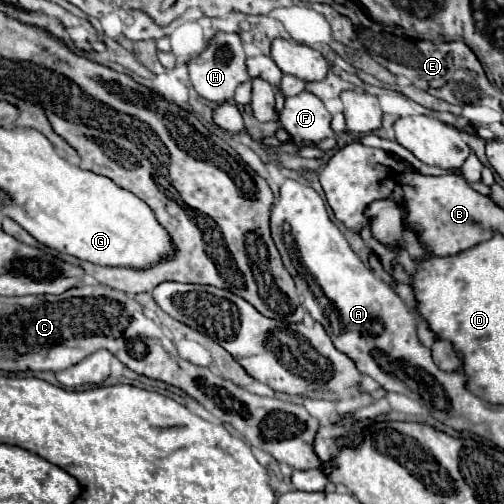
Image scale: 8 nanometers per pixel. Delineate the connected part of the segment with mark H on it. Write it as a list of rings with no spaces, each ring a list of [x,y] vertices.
[[[216,33],[214,39],[208,43],[208,47],[188,63],[188,71],[190,71],[192,87],[200,97],[214,103],[232,101],[236,87],[250,79],[246,71],[246,55],[238,33]]]

